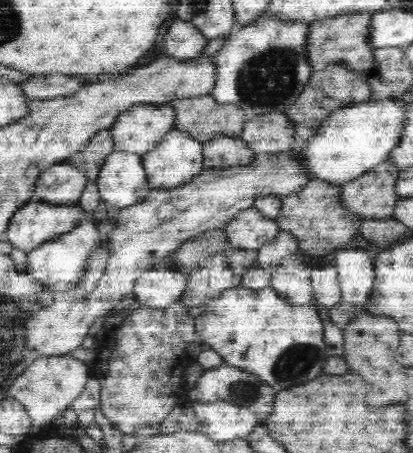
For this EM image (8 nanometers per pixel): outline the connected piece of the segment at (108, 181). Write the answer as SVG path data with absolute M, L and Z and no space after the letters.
M127 150L111 152L95 182L102 202L112 209L140 203L151 189L143 155Z

